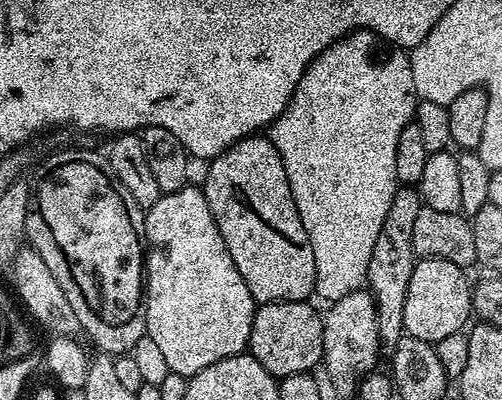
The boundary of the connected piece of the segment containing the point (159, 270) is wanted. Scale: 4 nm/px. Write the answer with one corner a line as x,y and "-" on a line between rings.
186,186
177,192
166,192
145,212
144,243
147,245
145,267
143,269
143,307
145,309
145,331
159,346
170,372
183,377
199,374
207,366
219,362
223,358
242,355
249,347
251,322
255,311
255,301
251,290
247,290
247,282
243,282
243,274
235,270
235,262
231,262
231,254
227,254
227,242
223,242
223,234
219,234
219,226
215,226
215,218
207,206
207,198
200,187

